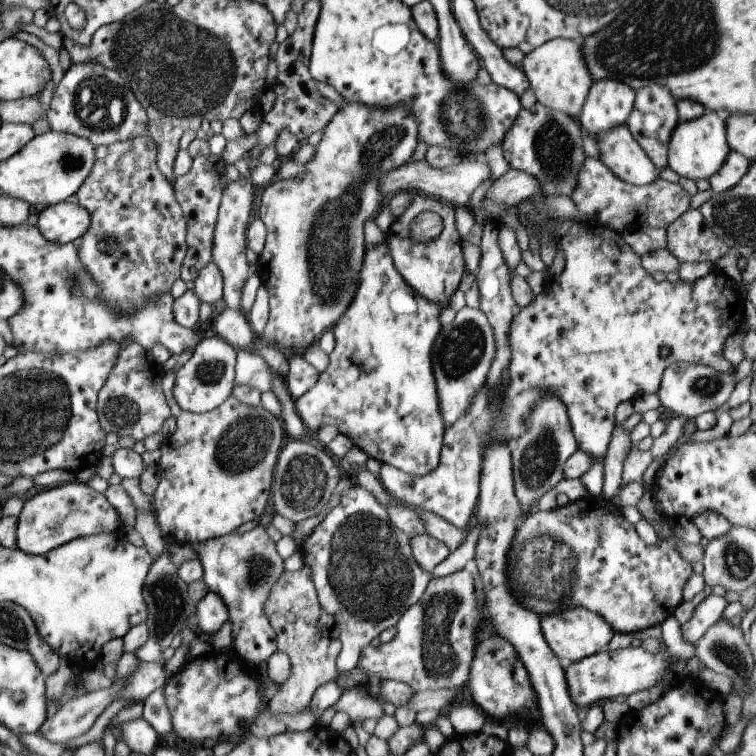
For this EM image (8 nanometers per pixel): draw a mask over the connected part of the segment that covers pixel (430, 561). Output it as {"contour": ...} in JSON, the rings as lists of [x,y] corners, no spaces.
{"contour":[[[423,533],[409,540],[414,561],[423,572],[432,572],[451,554],[440,540]]]}

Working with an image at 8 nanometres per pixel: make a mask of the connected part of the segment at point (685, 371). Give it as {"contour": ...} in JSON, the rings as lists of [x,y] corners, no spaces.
{"contour":[[[678,361],[666,368],[656,394],[660,399],[660,410],[666,416],[675,415],[695,419],[699,414],[715,411],[726,405],[735,385],[734,375],[716,371],[708,365]]]}

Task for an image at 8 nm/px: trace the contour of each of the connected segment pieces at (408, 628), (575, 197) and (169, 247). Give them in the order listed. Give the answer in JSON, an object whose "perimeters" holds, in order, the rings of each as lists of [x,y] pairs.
{"perimeters":[[[[474,559],[459,572],[446,577],[432,578],[420,600],[411,605],[398,620],[396,637],[378,648],[366,648],[359,657],[358,667],[380,681],[394,680],[407,685],[414,692],[460,689],[466,686],[477,644],[475,634],[486,618],[486,612],[482,613],[482,607],[477,606],[476,578],[478,571]]],[[[587,156],[579,173],[571,200],[578,210],[586,215],[596,216],[601,226],[622,235],[626,230],[640,231],[642,228],[667,228],[678,216],[690,209],[691,194],[680,186],[662,178],[646,185],[633,185],[616,178],[612,170],[601,160]]],[[[149,135],[128,141],[119,141],[109,146],[96,147],[94,167],[87,180],[80,186],[79,192],[76,192],[74,199],[80,207],[83,207],[89,213],[91,221],[86,233],[77,241],[77,254],[82,267],[99,287],[99,300],[108,309],[111,309],[112,313],[117,313],[122,317],[132,317],[137,312],[137,309],[142,309],[153,297],[171,292],[174,282],[181,278],[181,265],[186,257],[185,233],[187,221],[184,219],[182,210],[176,201],[172,184],[158,169],[157,147]]]]}

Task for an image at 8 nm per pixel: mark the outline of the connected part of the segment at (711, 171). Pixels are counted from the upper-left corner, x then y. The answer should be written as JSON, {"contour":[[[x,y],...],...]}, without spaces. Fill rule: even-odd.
{"contour":[[[714,111],[710,114],[704,113],[700,118],[679,122],[674,128],[668,144],[668,166],[681,178],[694,181],[708,179],[722,168],[730,151],[724,115]]]}

